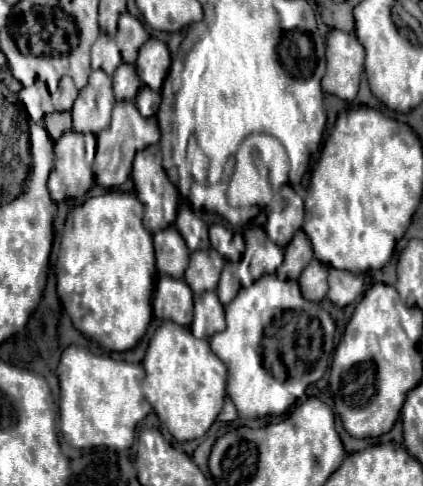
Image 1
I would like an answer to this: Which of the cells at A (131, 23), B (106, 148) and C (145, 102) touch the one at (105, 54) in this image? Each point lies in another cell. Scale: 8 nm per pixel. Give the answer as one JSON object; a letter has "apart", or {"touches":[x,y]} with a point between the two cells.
{"A":{"touches":[118,48]},"B":"apart","C":"apart"}

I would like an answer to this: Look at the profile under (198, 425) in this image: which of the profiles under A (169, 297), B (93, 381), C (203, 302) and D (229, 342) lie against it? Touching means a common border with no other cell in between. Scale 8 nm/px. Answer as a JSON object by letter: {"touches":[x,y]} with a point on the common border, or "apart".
{"A":{"touches":[177,323]},"B":{"touches":[148,402]},"C":{"touches":[196,336]},"D":{"touches":[224,365]}}

